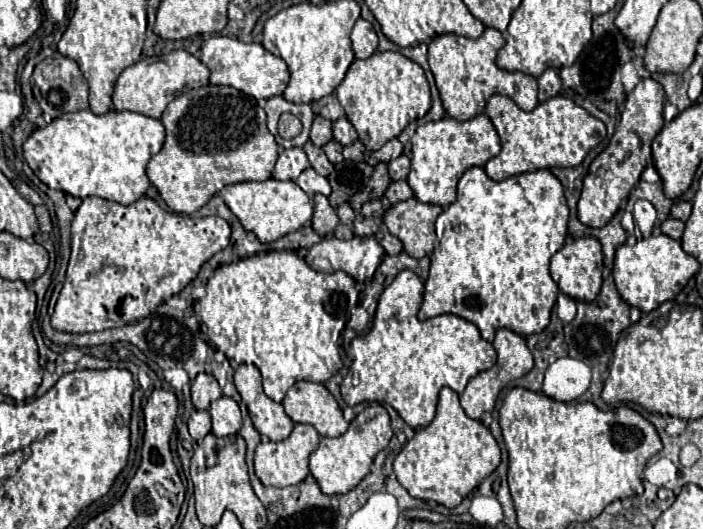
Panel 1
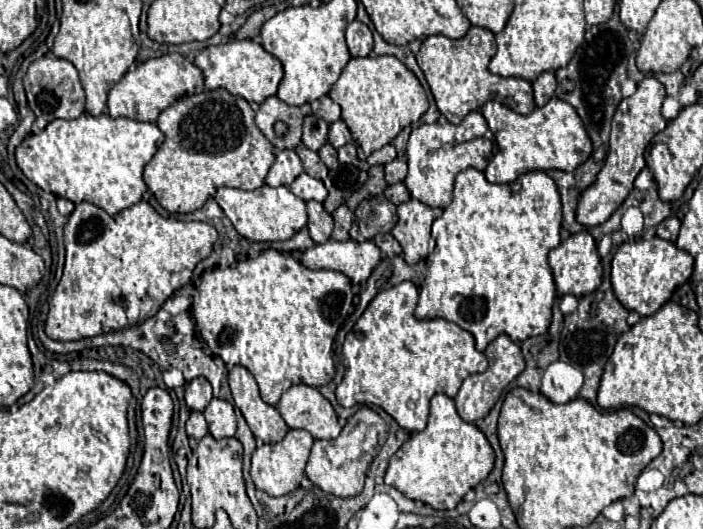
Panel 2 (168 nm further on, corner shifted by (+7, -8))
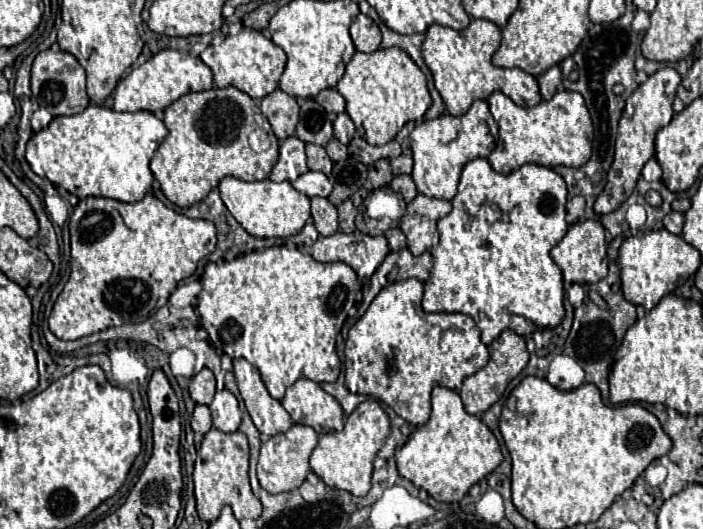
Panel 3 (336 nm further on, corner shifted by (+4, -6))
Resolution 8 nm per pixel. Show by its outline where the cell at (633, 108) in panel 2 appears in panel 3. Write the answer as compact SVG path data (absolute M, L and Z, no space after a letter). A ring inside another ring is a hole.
M662 68L662 70L654 72L644 84L640 84L636 88L636 92L628 98L628 102L624 106L624 112L622 112L622 118L620 118L620 124L618 124L614 162L608 170L606 186L594 202L594 212L598 216L614 212L622 202L626 202L626 198L636 188L636 180L638 180L644 164L654 156L654 136L656 136L656 132L660 128L664 128L666 124L670 124L670 120L672 120L672 114L674 114L672 102L674 102L678 84L680 84L678 72L674 68Z

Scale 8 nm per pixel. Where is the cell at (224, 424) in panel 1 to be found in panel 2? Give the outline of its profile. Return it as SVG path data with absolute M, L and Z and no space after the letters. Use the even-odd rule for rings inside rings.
M213 398L203 414L205 414L205 420L209 424L209 434L215 440L235 436L237 420L235 420L233 406L229 402L225 402L221 398Z

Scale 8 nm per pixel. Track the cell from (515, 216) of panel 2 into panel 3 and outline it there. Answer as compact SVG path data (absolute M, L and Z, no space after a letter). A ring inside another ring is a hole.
M476 158L476 160L468 162L462 170L458 194L452 198L452 210L450 210L448 216L444 216L438 222L440 242L438 242L436 248L430 250L432 258L434 258L434 266L432 266L428 282L424 282L424 298L422 298L424 312L460 312L460 314L470 316L476 322L476 326L480 328L484 344L490 344L494 338L498 338L502 330L512 330L518 336L528 336L528 334L542 330L542 328L556 328L564 318L564 306L562 306L562 302L564 302L564 282L562 282L562 270L550 258L550 250L568 232L568 224L566 224L564 218L566 218L566 182L552 168L538 166L538 164L524 164L522 168L514 170L510 174L498 174L498 172L492 170L492 166L488 164L486 158Z

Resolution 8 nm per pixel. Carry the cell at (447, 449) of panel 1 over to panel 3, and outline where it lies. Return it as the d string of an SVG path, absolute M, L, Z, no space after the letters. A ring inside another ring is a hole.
M436 386L432 390L430 420L416 428L408 442L396 450L398 474L414 486L426 490L438 502L460 502L472 484L478 484L502 462L502 452L496 436L488 426L468 414L462 406L458 392Z

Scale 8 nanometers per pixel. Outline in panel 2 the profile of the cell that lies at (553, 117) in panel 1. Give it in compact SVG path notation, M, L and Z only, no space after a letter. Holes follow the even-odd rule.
M551 98L543 108L535 108L531 114L523 116L501 102L489 100L483 108L481 114L485 116L495 140L499 152L491 158L491 162L485 168L485 176L493 184L509 184L517 176L531 172L531 170L563 170L563 172L573 172L579 164L583 164L591 152L591 140L585 132L585 126L575 112L575 108L559 98Z

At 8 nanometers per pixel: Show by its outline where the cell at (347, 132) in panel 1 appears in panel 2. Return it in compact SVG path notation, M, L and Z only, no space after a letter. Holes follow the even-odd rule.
M337 120L329 126L329 144L333 148L341 148L343 144L351 142L351 132L343 120Z

